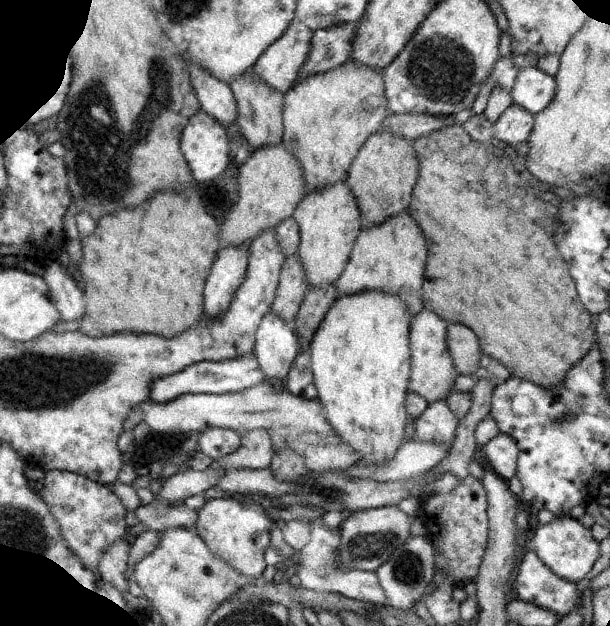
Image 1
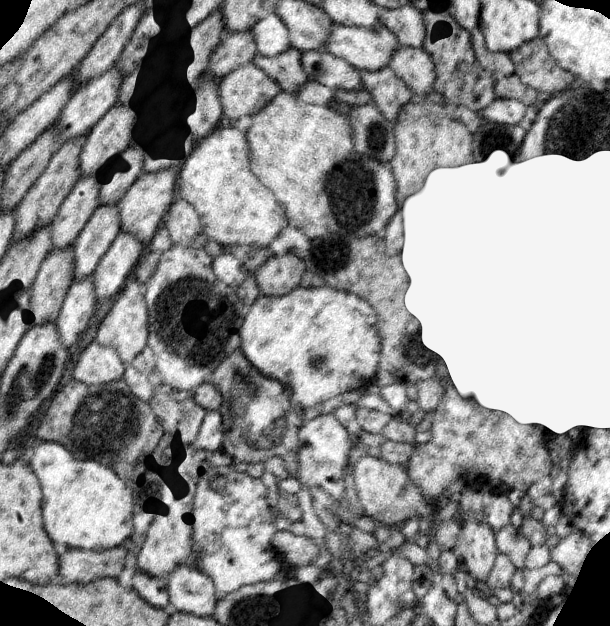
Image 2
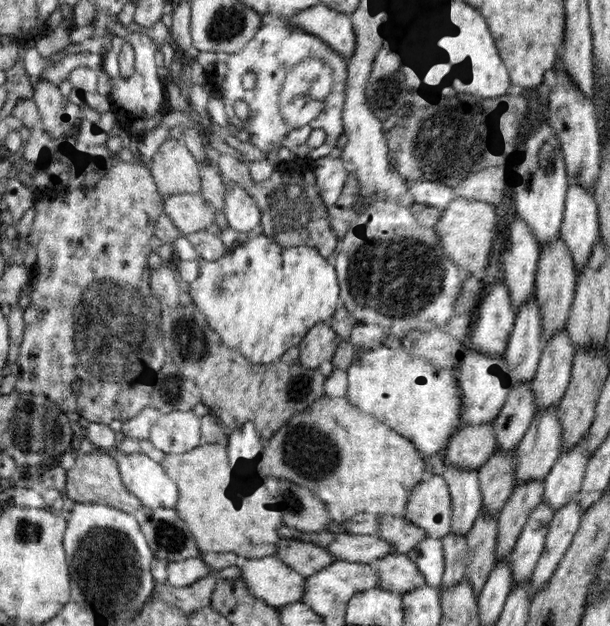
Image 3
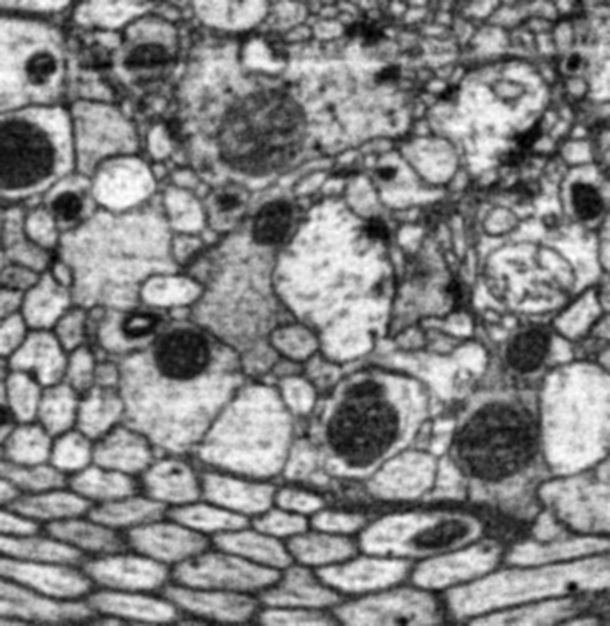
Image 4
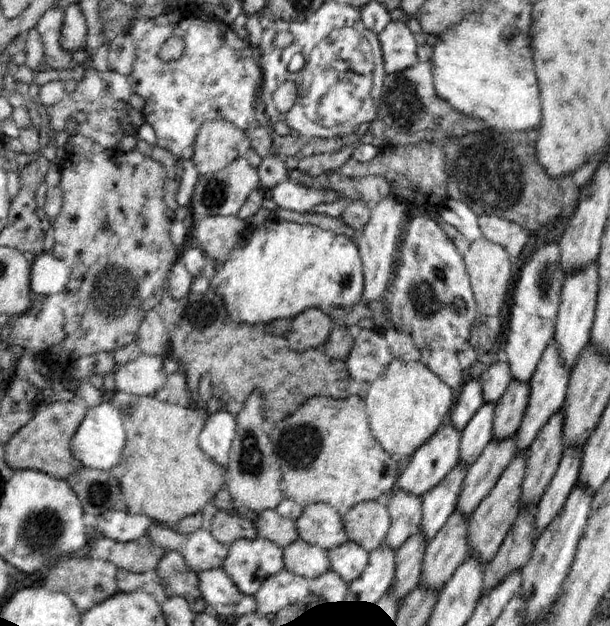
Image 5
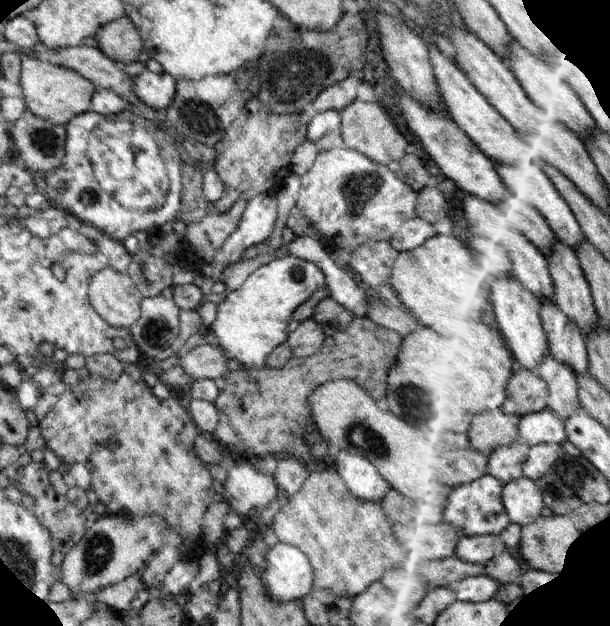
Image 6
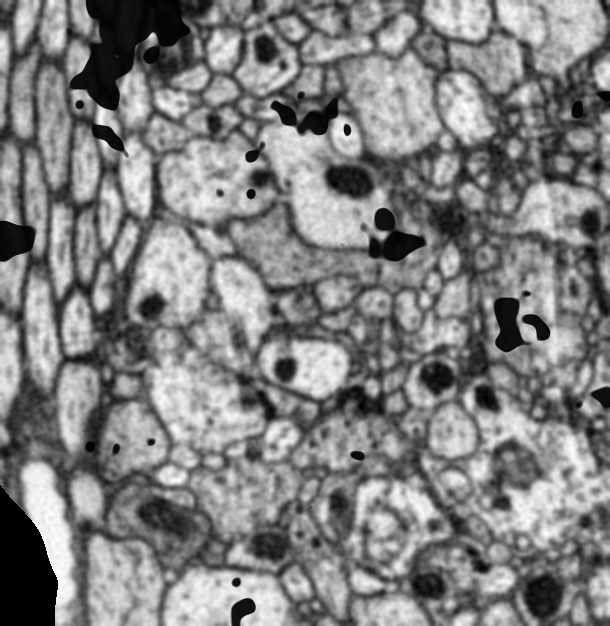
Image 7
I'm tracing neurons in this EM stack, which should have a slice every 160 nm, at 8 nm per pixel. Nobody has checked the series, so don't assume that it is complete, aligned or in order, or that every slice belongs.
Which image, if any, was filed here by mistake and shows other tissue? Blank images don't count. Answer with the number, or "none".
1

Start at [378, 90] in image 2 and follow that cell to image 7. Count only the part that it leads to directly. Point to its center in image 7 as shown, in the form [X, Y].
[310, 85]

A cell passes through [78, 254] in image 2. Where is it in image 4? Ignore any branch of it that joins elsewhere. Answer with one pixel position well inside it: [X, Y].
[277, 523]

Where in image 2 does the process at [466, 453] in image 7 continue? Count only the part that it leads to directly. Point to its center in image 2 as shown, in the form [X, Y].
[387, 497]

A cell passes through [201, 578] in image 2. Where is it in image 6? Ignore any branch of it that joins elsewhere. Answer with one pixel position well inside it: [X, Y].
[157, 90]

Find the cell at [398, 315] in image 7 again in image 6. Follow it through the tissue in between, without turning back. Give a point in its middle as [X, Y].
[203, 361]

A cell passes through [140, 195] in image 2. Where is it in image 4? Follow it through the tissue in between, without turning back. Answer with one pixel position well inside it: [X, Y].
[247, 497]

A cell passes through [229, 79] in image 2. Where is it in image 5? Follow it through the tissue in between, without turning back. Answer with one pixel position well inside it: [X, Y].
[367, 522]

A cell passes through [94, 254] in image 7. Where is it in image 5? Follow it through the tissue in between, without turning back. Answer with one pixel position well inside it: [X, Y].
[507, 418]

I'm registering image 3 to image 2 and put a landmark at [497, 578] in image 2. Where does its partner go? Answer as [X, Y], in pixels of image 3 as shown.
[38, 114]

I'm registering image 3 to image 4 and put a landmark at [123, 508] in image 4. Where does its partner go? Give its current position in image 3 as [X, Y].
[476, 519]

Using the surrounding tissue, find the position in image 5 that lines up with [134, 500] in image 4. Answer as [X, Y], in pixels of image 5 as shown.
[423, 527]

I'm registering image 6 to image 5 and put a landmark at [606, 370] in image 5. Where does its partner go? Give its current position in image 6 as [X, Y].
[514, 94]

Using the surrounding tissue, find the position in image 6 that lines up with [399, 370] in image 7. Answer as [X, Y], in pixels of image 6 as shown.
[195, 320]

